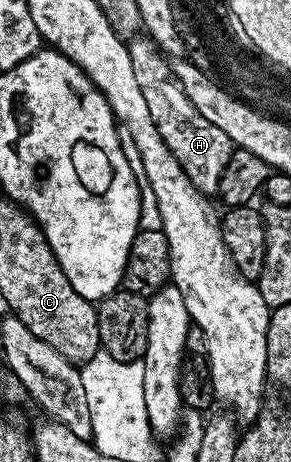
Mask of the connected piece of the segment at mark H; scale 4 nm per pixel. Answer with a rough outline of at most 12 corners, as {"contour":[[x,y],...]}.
{"contour":[[130,40],[151,120],[187,179],[216,194],[235,146],[195,111],[166,54]]}

